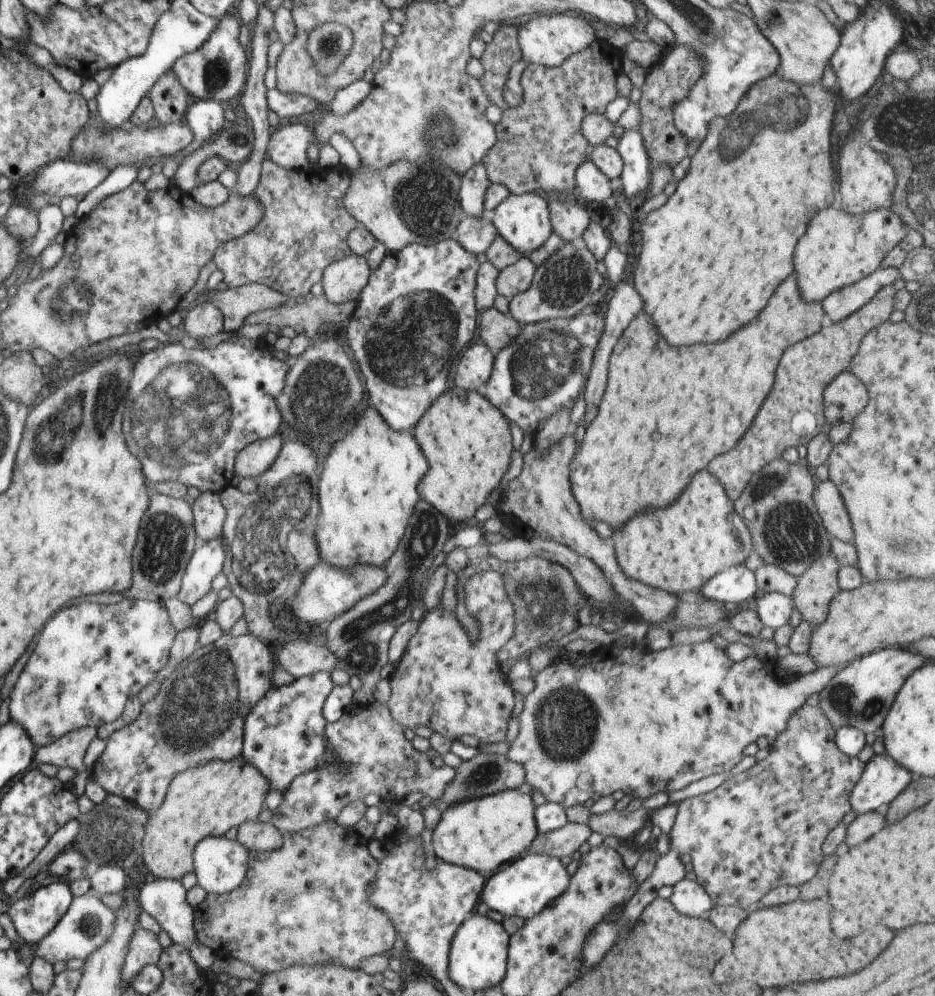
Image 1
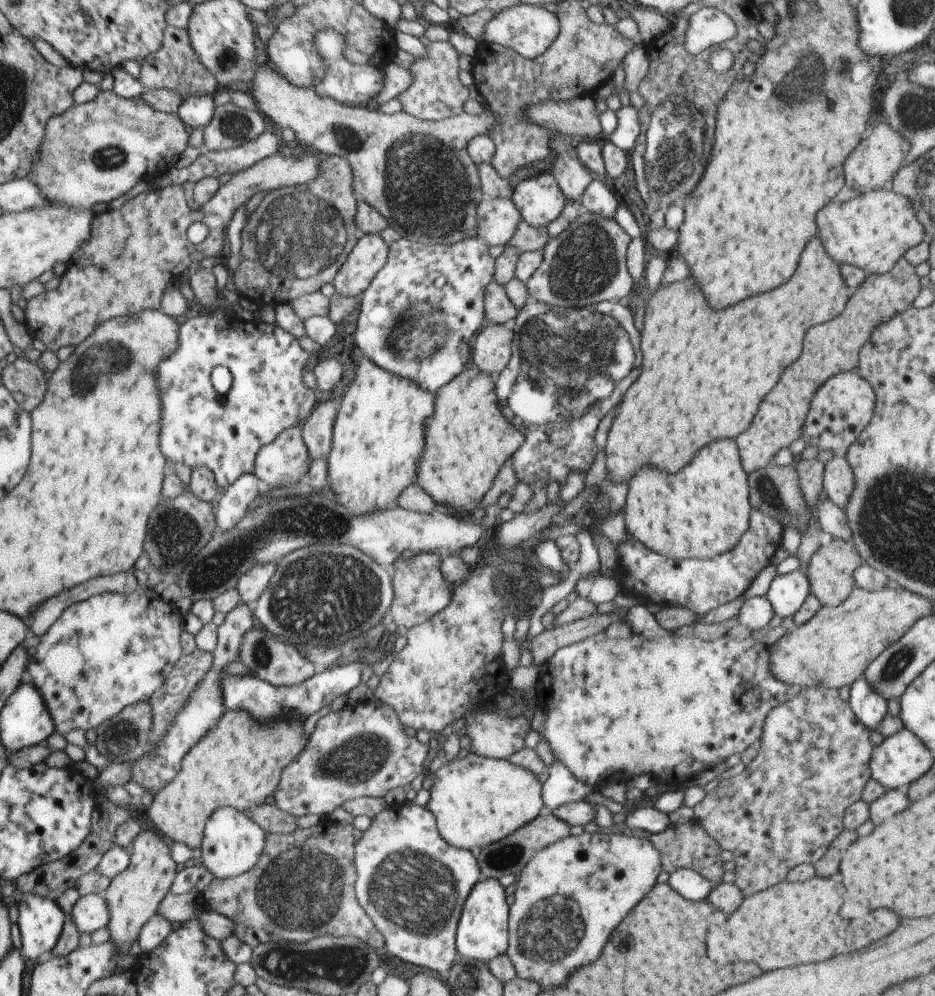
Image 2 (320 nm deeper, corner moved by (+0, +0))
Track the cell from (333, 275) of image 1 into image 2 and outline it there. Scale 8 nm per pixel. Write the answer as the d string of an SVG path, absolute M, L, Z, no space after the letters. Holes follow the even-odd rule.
M366 234L359 240L332 285L340 296L358 298L384 268L389 248L379 234Z

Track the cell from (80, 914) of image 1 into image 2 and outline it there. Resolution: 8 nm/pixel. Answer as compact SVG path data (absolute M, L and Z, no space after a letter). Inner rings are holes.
M88 894L79 898L69 919L76 924L79 934L92 934L108 925L110 916L104 895Z

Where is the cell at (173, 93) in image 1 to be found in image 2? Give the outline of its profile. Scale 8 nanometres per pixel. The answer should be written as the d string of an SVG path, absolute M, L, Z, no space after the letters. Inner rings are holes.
M167 25L164 28L162 48L140 63L142 69L140 70L139 82L145 89L172 90L186 99L188 96L213 95L218 86L214 76L206 70L206 66L198 60L196 52L192 50L188 32L174 26Z

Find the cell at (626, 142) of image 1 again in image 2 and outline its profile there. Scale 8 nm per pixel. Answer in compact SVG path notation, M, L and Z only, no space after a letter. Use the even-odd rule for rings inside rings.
M622 106L615 112L617 119L616 130L610 136L610 143L624 152L630 152L635 148L637 137L641 134L641 116L640 111L634 106Z

